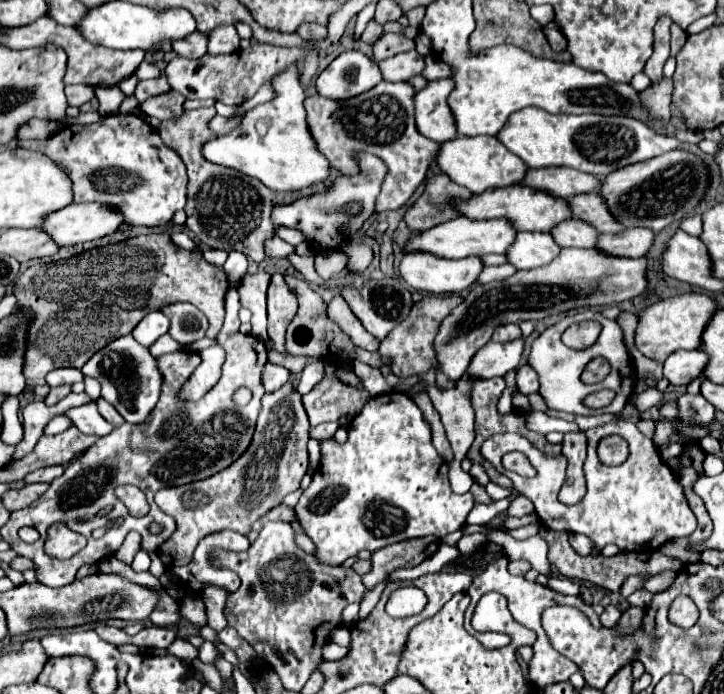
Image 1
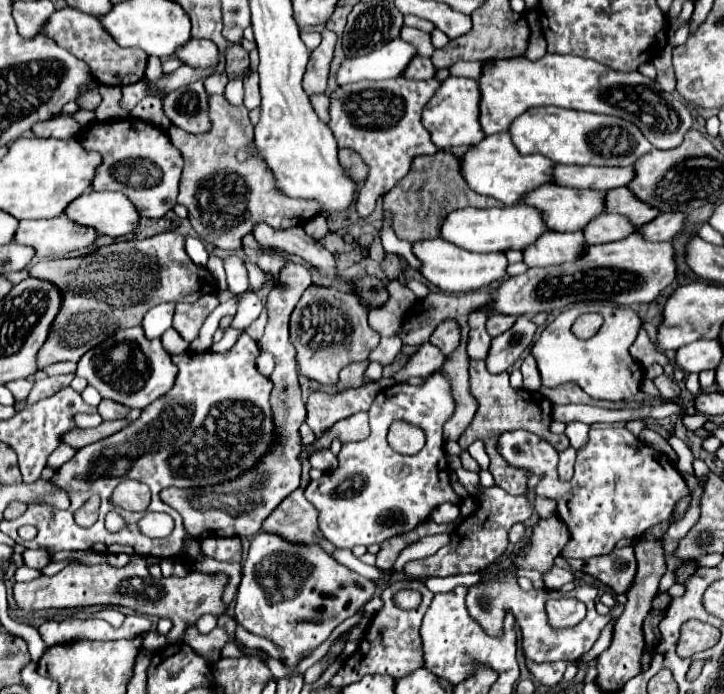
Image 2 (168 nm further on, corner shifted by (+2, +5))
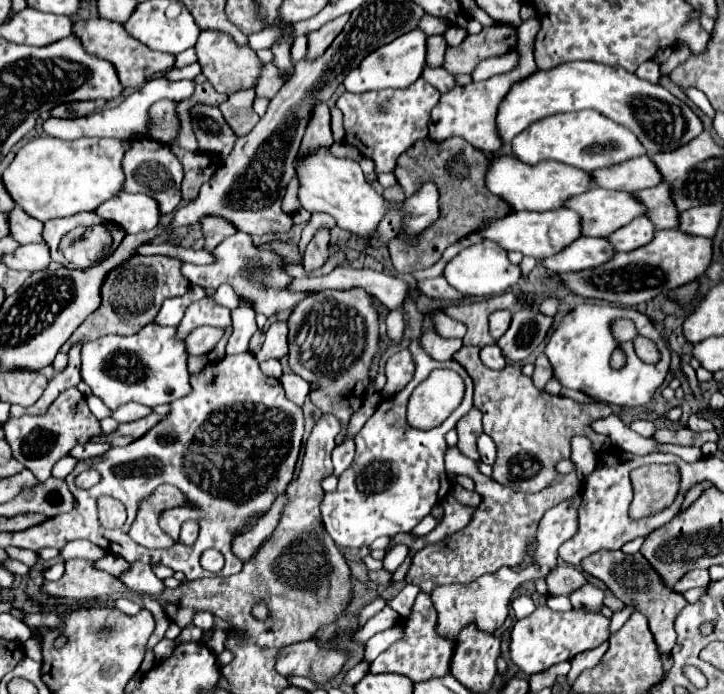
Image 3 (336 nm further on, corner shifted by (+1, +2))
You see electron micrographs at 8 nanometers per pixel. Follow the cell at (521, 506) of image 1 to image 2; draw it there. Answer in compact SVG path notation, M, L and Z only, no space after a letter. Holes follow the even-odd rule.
M534 497L534 511L538 513L538 517L548 519L552 515L556 515L556 503L544 497Z

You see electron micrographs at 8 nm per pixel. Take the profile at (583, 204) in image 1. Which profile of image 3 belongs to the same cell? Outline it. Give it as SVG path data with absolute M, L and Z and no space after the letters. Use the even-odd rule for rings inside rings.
M667 184L633 192L633 196L637 196L647 206L647 216L653 220L657 230L679 226L679 210L671 200L671 188L667 188Z

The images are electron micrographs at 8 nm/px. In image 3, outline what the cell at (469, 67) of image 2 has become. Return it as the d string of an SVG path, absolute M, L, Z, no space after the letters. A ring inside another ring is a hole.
M509 52L509 54L503 54L503 56L497 56L497 58L487 58L483 60L475 72L471 74L473 80L487 80L491 76L497 76L497 74L503 74L503 72L509 72L517 66L517 52Z

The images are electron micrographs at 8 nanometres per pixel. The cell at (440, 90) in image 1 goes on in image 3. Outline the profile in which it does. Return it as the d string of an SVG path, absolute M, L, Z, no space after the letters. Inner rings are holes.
M529 18L517 28L519 62L511 72L493 76L489 80L483 80L483 82L471 82L467 86L457 86L451 92L443 94L439 104L431 112L429 138L435 140L435 142L441 142L441 140L451 138L451 136L461 136L469 144L473 144L475 148L479 148L483 152L499 152L503 142L501 142L501 136L499 136L497 124L495 124L497 108L499 108L501 100L507 96L507 92L511 90L513 84L517 84L519 80L525 80L527 76L531 76L539 70L537 64L535 64L535 58L533 58L533 42L535 42L537 32L539 32L539 20L537 18Z

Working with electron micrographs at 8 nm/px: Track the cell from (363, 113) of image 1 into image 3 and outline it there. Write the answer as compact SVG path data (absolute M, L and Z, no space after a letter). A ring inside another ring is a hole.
M419 78L415 84L403 90L373 90L365 94L345 92L337 100L337 108L343 112L345 142L355 146L363 156L375 162L375 172L393 172L399 154L403 154L413 142L427 138L429 114L439 102L441 94Z

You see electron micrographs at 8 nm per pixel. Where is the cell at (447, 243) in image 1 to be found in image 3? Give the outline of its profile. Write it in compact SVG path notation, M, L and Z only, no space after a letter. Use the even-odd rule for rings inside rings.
M569 208L551 212L511 212L511 216L487 222L479 232L483 234L483 238L501 244L501 248L505 250L517 250L525 256L533 256L539 260L555 256L557 252L573 244L577 238L581 238L581 220L579 214Z

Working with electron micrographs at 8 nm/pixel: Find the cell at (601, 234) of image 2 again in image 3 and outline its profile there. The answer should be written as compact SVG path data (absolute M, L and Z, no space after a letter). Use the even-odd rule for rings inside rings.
M639 216L631 224L613 232L609 240L619 252L631 252L635 248L641 248L643 244L649 244L653 236L655 236L655 226L651 224L651 220L647 216Z

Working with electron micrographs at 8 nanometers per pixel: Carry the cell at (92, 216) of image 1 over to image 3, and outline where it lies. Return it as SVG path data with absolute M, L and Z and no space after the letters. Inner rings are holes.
M119 194L103 202L95 210L105 222L121 226L127 234L137 234L141 230L151 230L159 224L161 212L155 198L145 194Z

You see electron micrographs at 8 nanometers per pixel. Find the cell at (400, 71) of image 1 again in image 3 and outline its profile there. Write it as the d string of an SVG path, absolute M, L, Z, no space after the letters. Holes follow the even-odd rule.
M425 68L423 70L423 78L431 84L431 86L435 86L441 94L445 94L445 92L449 92L451 88L455 88L455 76L451 76L445 68Z

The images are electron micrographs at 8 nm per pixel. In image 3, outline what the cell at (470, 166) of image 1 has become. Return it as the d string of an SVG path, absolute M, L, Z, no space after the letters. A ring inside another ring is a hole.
M509 156L495 158L487 172L487 188L491 192L495 192L497 196L501 196L505 202L509 202L513 210L537 210L537 212L559 210L573 196L587 192L591 182L593 182L593 178L589 172L569 166L569 164L539 162L535 166L529 166L517 158L509 158Z

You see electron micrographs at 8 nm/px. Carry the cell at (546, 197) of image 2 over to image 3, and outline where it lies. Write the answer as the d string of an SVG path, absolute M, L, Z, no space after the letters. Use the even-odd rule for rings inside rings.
M591 188L581 196L567 202L567 208L575 210L583 220L585 236L609 236L611 232L623 228L633 218L645 214L645 204L641 204L629 192Z

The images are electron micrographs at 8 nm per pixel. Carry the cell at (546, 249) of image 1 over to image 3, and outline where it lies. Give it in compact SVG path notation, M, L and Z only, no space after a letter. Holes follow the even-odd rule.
M581 236L571 244L571 248L561 250L559 254L543 260L543 264L553 272L581 272L587 268L597 268L615 256L615 248L607 238L589 238Z

